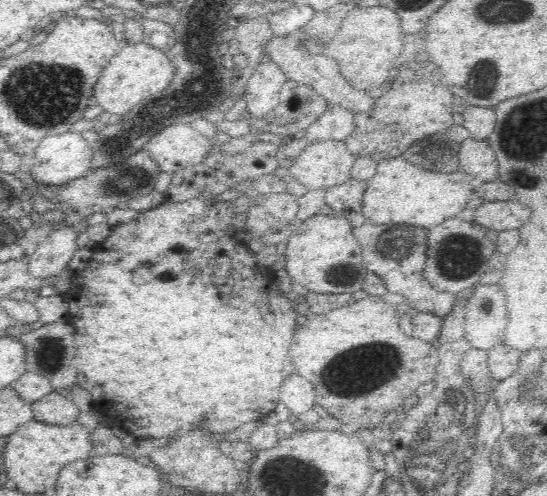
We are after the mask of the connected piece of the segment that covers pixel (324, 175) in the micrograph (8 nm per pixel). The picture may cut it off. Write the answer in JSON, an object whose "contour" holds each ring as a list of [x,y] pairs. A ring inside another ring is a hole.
{"contour":[[[326,140],[308,143],[298,157],[291,160],[287,179],[300,181],[310,191],[328,189],[346,183],[356,157],[344,141]]]}

